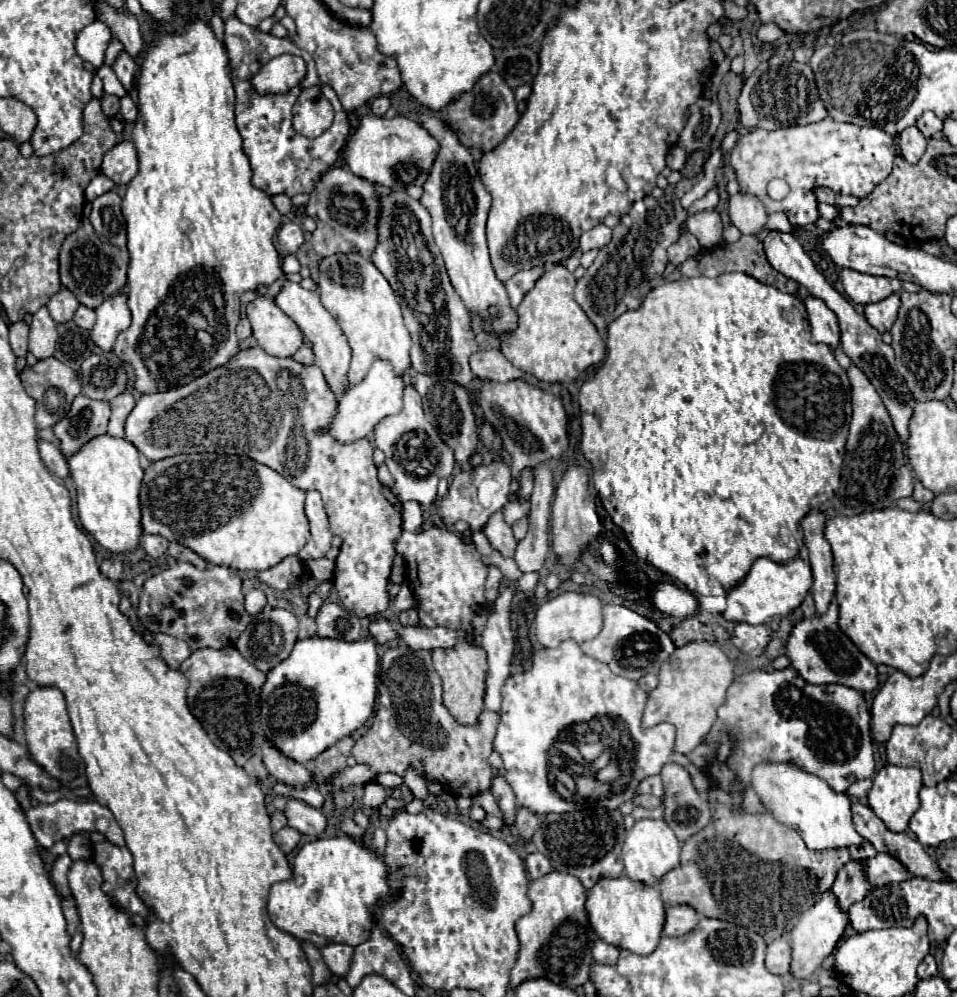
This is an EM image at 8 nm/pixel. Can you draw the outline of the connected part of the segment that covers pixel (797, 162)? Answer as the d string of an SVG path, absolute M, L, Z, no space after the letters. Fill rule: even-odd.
M825 118L813 124L805 124L805 126L789 126L789 128L781 128L781 130L751 130L745 136L739 138L739 142L735 144L733 152L731 152L731 166L735 168L737 180L741 184L741 192L749 192L761 198L761 202L765 204L767 214L771 212L785 212L789 222L793 226L805 226L805 224L813 224L819 218L817 212L817 198L813 194L815 186L827 186L833 192L839 194L851 194L857 198L865 198L869 192L873 192L873 188L885 180L893 168L893 160L895 160L895 146L893 146L893 136L887 134L881 128L861 128L855 124L841 124L835 122L833 118ZM773 178L783 178L789 184L789 194L783 200L771 200L767 196L767 184Z

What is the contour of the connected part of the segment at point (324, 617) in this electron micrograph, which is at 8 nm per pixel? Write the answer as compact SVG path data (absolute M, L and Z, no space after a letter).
M325 602L317 614L317 634L321 638L339 638L355 642L361 638L361 622L353 612L341 608L339 604Z

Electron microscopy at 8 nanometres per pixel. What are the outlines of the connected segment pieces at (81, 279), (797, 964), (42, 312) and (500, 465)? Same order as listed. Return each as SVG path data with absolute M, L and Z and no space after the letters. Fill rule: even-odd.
M87 218L81 220L81 226L77 232L69 234L63 242L61 254L59 254L59 262L61 262L61 284L65 288L69 288L77 300L87 306L87 308L97 308L103 304L103 300L107 300L109 296L115 296L117 292L121 292L125 288L127 282L127 264L129 264L129 254L117 246L105 244L93 230L91 222Z
M825 892L823 898L813 908L809 908L807 912L801 914L799 922L789 932L791 974L793 974L793 978L805 980L823 964L823 960L835 950L835 946L837 946L847 922L849 922L849 916L845 912L841 912L841 908L837 904L837 898L831 892Z
M43 306L33 314L33 322L29 326L29 350L35 358L43 360L53 356L57 344L57 322L51 318L49 310Z
M497 458L485 466L459 470L449 484L449 494L439 504L439 514L445 524L455 524L463 520L471 526L471 530L479 530L485 526L485 522L493 512L497 512L507 504L509 484L511 484L511 466L503 458Z

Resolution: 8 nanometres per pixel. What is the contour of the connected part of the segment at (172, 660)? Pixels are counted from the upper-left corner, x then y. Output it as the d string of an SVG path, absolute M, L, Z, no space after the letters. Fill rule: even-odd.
M153 634L153 644L159 646L159 656L173 670L179 670L181 662L191 654L189 646L183 640L177 640L169 634Z

